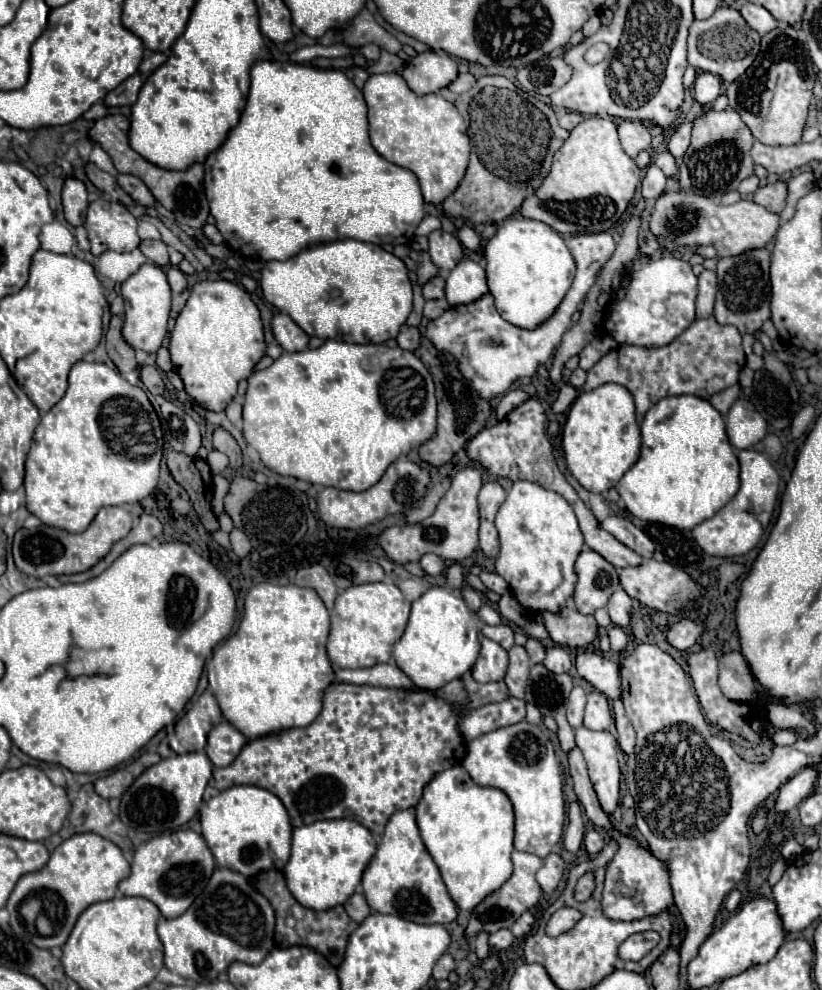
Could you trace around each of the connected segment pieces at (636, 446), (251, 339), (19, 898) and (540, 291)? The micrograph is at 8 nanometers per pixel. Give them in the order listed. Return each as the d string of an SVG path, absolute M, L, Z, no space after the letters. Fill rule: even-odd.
M606 383L606 385L600 385L598 389L580 393L568 411L568 419L562 429L562 449L564 449L568 471L576 477L576 481L586 491L606 493L608 489L612 489L620 481L620 477L638 461L638 455L640 455L640 427L636 423L634 401L630 391L622 385Z
M224 279L200 281L190 289L190 297L176 317L168 349L188 397L208 411L224 411L236 395L238 383L248 379L256 363L266 355L260 311L236 283Z
M80 833L80 835L72 835L70 839L66 839L62 845L58 845L52 855L50 861L34 873L26 873L14 887L6 909L10 913L10 927L16 935L22 935L24 939L28 939L30 943L34 943L40 949L52 949L52 947L60 947L66 943L78 915L90 905L90 903L98 903L98 901L106 901L112 899L116 895L116 887L118 883L130 875L130 863L124 859L122 851L118 849L118 845L114 845L112 841L96 835L96 833Z
M508 217L500 223L498 233L486 243L486 277L490 293L494 289L498 313L516 327L534 329L538 323L544 323L554 315L558 303L562 303L566 291L572 285L574 263L568 247L560 233L556 233L546 223L526 219L526 217Z

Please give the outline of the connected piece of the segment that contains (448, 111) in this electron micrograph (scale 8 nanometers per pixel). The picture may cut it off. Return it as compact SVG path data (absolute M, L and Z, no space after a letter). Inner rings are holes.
M398 73L370 75L362 93L368 103L374 149L386 161L406 167L418 177L426 203L444 203L456 191L462 175L466 175L470 161L470 139L458 109L436 93L416 97Z

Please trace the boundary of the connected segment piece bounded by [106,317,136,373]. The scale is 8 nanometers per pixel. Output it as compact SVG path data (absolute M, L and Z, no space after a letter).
M112 317L110 329L106 333L106 351L108 357L114 361L114 365L120 369L120 373L128 373L136 369L136 359L134 359L134 349L122 339L120 329L122 329L122 319Z

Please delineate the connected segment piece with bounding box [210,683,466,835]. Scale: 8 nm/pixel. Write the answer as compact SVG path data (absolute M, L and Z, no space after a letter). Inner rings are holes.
M332 683L324 691L324 707L314 723L248 741L234 763L214 771L210 785L220 791L232 785L264 787L284 803L294 827L320 819L352 819L370 829L372 835L382 835L394 811L416 807L426 783L436 773L462 763L464 755L466 741L458 731L458 717L446 701L436 699L434 691Z

